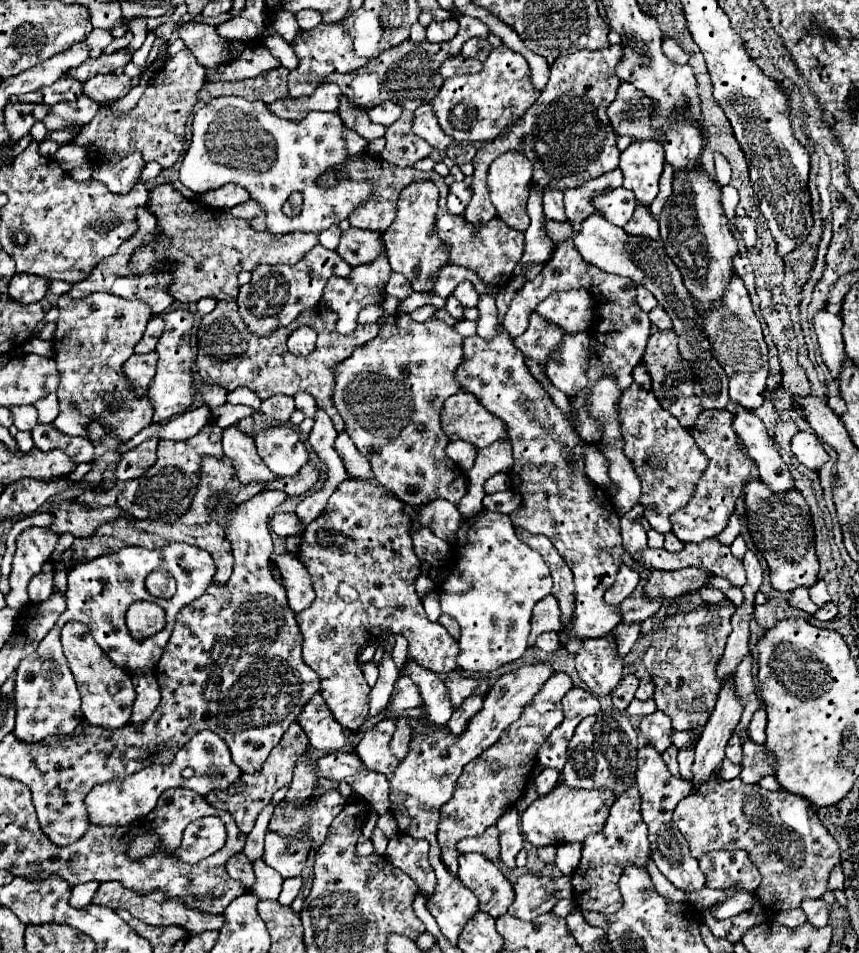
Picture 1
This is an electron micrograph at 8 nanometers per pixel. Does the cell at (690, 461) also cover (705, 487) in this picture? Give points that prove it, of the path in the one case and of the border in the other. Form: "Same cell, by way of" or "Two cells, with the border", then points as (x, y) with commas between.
Two cells, with the border (674, 512), (687, 504), (690, 496), (694, 493), (696, 482), (699, 480), (699, 477), (702, 477), (707, 466), (706, 455), (699, 451), (689, 429)

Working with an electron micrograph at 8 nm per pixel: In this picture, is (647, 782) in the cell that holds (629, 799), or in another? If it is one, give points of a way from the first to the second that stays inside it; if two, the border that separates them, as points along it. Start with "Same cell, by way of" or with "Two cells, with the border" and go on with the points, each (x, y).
Two cells, with the border (635, 783), (638, 785), (638, 790), (640, 791), (641, 813), (644, 822), (647, 824), (648, 827), (648, 840), (650, 843), (651, 850), (650, 858)

